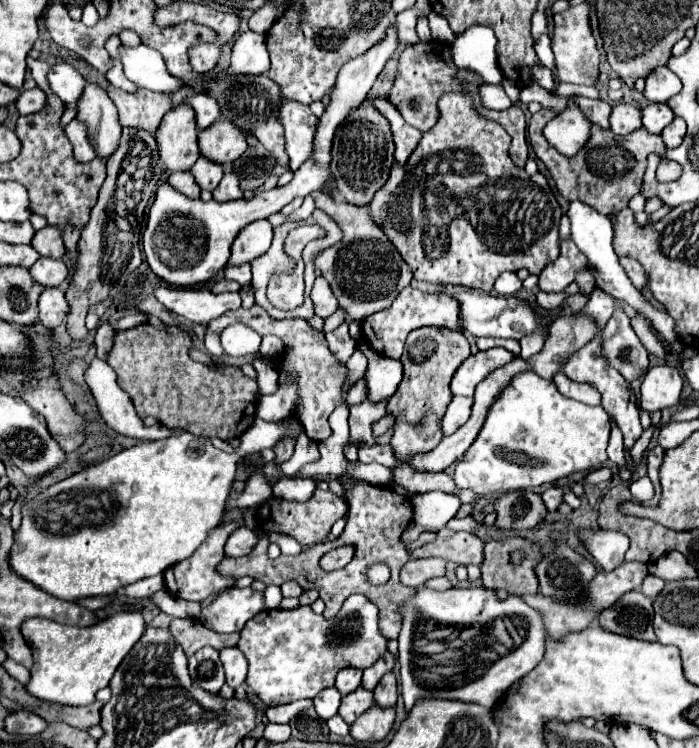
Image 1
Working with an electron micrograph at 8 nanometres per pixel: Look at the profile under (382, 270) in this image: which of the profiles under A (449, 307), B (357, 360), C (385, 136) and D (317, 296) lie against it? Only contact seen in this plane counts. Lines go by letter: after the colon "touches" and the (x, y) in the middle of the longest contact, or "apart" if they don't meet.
A: touches (386, 307)
B: apart
C: touches (352, 203)
D: touches (331, 290)

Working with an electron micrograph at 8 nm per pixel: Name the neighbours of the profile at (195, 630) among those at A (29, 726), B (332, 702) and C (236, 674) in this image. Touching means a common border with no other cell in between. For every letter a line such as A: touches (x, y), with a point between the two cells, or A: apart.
A: apart
B: apart
C: touches (227, 646)

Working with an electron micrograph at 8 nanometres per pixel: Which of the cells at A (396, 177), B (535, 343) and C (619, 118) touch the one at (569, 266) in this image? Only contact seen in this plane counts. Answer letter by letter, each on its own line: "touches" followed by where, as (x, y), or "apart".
A: touches (552, 261)
B: apart
C: apart

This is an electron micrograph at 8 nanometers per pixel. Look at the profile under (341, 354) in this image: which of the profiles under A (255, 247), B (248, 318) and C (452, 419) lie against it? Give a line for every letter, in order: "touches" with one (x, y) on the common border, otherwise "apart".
A: apart
B: touches (331, 352)
C: apart

